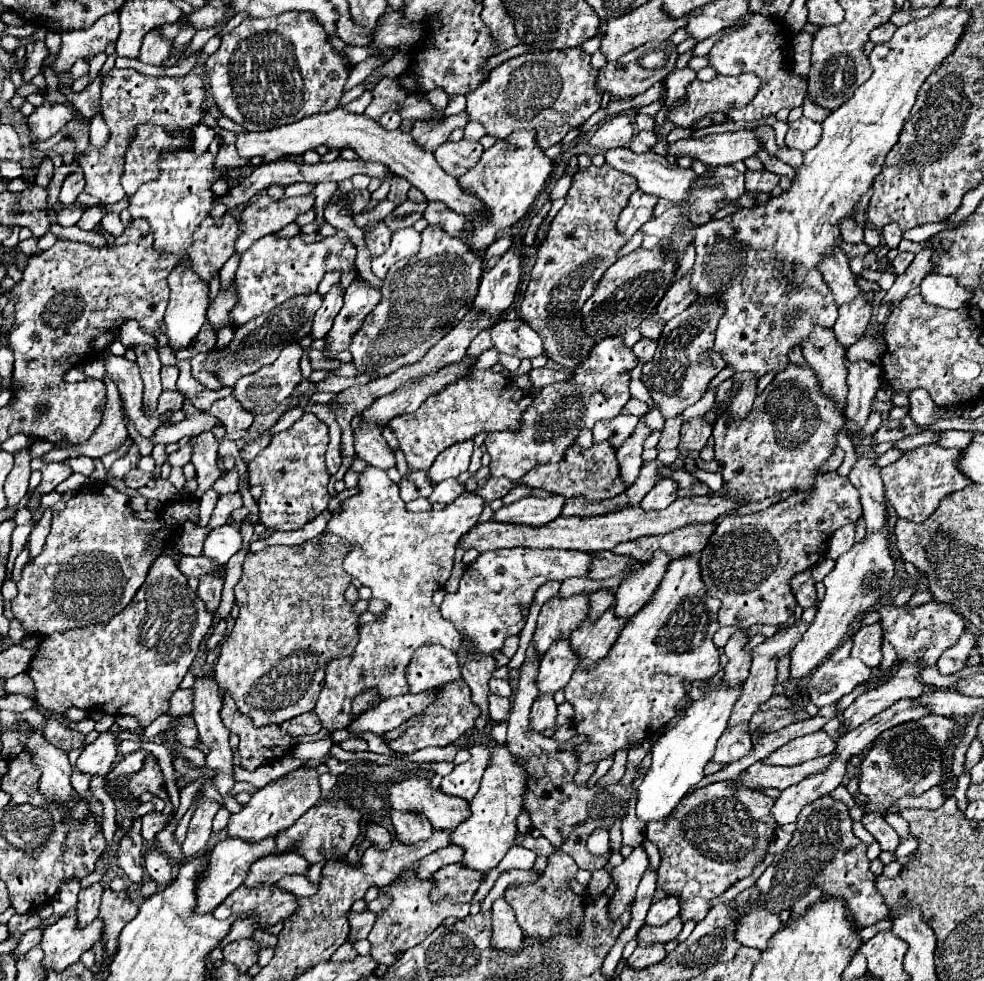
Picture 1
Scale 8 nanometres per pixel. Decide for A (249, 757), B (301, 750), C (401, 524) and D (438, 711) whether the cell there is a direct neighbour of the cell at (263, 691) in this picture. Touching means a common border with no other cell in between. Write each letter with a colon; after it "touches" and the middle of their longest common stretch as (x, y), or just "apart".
A: touches (245, 713)
B: apart
C: touches (335, 659)
D: apart

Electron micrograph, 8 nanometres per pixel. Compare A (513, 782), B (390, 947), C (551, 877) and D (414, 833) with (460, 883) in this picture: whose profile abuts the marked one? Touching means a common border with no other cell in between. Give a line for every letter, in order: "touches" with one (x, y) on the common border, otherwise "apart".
A: touches (472, 869)
B: touches (443, 897)
C: apart
D: apart

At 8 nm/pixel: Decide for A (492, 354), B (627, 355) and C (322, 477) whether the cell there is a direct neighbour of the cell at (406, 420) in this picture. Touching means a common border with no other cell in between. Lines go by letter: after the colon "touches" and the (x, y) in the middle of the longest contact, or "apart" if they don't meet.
A: touches (482, 369)
B: touches (520, 424)
C: apart

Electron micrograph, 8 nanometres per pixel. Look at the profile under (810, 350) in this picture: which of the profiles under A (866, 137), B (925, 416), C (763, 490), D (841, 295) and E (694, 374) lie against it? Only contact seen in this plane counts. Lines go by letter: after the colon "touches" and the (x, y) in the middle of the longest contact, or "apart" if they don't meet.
A: touches (812, 330)
B: apart
C: touches (821, 387)
D: apart
E: apart

